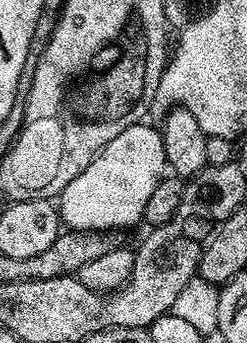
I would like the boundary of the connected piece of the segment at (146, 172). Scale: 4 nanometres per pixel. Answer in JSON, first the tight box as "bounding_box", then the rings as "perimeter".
{"bounding_box":[60,124,167,231],"perimeter":[[[139,124],[132,128],[124,128],[120,136],[115,136],[104,144],[104,148],[68,184],[60,195],[60,218],[66,222],[71,231],[83,230],[125,230],[139,225],[144,216],[144,208],[148,208],[148,198],[160,184],[167,173],[166,153],[162,131],[157,125]]]}

